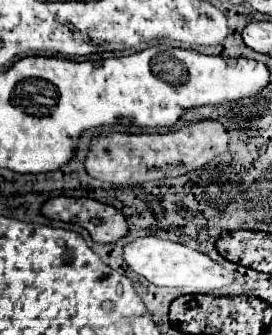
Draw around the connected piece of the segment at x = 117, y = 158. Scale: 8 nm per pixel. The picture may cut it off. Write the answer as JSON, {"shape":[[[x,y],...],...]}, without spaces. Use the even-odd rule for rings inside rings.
{"shape":[[[200,119],[196,123],[190,123],[188,127],[172,127],[166,133],[154,133],[154,135],[104,131],[90,141],[88,149],[90,151],[84,163],[88,175],[114,185],[124,185],[124,183],[134,185],[154,179],[178,177],[200,169],[216,155],[228,151],[228,133],[218,121]]]}

